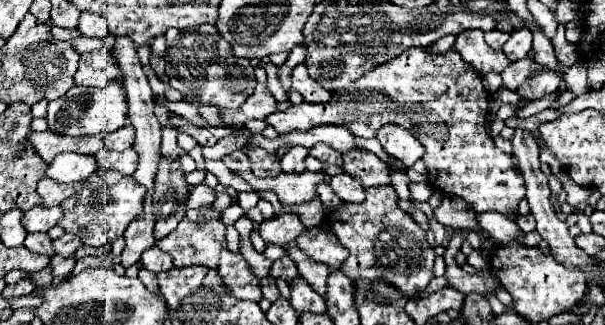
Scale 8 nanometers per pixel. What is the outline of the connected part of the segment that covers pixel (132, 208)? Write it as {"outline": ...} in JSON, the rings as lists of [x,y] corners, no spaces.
{"outline":[[[115,170],[109,172],[109,184],[87,184],[81,192],[75,196],[63,200],[63,218],[57,222],[65,232],[71,232],[83,240],[83,244],[89,246],[103,246],[112,244],[123,236],[125,228],[135,220],[135,216],[141,216],[143,212],[143,196],[145,188],[135,184],[131,176],[123,176]]]}

